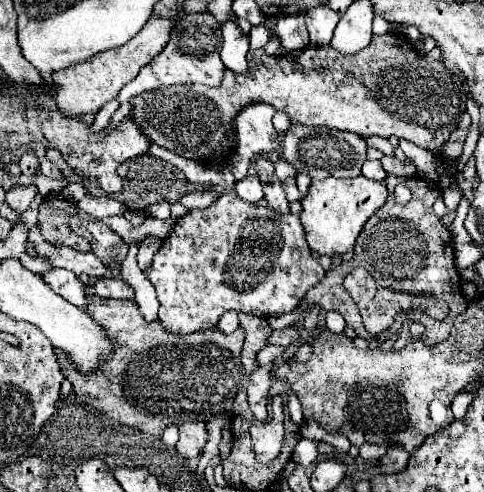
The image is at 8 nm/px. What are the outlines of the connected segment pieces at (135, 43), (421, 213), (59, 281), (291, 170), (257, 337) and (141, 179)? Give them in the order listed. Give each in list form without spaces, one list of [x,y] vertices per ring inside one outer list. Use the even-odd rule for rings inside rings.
[[[152,18],[126,46],[112,48],[106,52],[98,52],[92,58],[78,62],[74,66],[68,66],[66,70],[58,70],[52,74],[52,82],[56,88],[54,102],[58,110],[70,118],[82,116],[86,112],[98,112],[106,102],[114,100],[116,94],[124,84],[134,80],[142,66],[146,66],[156,54],[160,54],[162,46],[166,46],[170,28],[174,24],[174,18]]]
[[[386,176],[384,184],[388,188],[388,200],[366,220],[360,236],[356,238],[354,258],[352,262],[348,262],[348,266],[366,268],[368,274],[378,284],[390,290],[404,290],[410,294],[428,294],[428,296],[436,294],[436,298],[450,304],[452,314],[462,314],[468,308],[468,300],[460,292],[460,282],[450,284],[450,274],[456,270],[452,260],[454,254],[452,234],[432,210],[436,198],[442,196],[442,190],[438,186],[430,186],[420,176],[410,176],[410,178]],[[400,182],[404,184],[408,182],[408,188],[412,190],[412,200],[404,206],[394,202],[394,186]]]
[[[52,268],[46,270],[42,274],[42,280],[58,294],[62,296],[66,302],[84,308],[86,306],[86,294],[84,294],[84,286],[80,284],[80,280],[76,278],[74,272],[64,270],[64,268]]]
[[[278,160],[274,164],[275,174],[278,179],[282,182],[286,178],[296,177],[296,169],[286,161]]]
[[[240,314],[240,326],[246,332],[244,348],[242,348],[241,362],[245,377],[249,377],[256,368],[256,354],[262,346],[266,346],[266,338],[270,336],[272,328],[268,326],[266,318],[254,318],[250,314]]]
[[[138,156],[132,160],[126,160],[124,164],[120,164],[120,178],[124,180],[124,190],[122,194],[118,194],[116,198],[128,206],[134,212],[142,212],[152,204],[158,204],[162,200],[168,200],[170,204],[178,202],[184,194],[186,194],[186,178],[180,170],[176,170],[172,164],[154,158],[154,156]]]

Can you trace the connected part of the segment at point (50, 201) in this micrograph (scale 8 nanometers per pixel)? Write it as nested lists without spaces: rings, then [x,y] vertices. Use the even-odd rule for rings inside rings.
[[[46,198],[40,204],[40,216],[38,224],[42,230],[42,236],[52,244],[62,244],[69,248],[76,248],[80,252],[91,251],[91,245],[84,238],[76,236],[68,224],[68,216],[86,216],[74,202],[68,202],[64,198]]]

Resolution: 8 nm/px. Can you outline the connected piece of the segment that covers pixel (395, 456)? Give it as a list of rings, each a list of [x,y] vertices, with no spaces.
[[[390,448],[386,452],[386,456],[380,458],[380,464],[378,464],[380,472],[384,472],[384,474],[396,474],[396,472],[400,472],[400,470],[406,468],[408,458],[410,458],[410,454],[404,448]]]

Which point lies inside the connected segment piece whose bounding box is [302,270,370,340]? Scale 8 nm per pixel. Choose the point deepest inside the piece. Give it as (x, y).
(329, 293)

